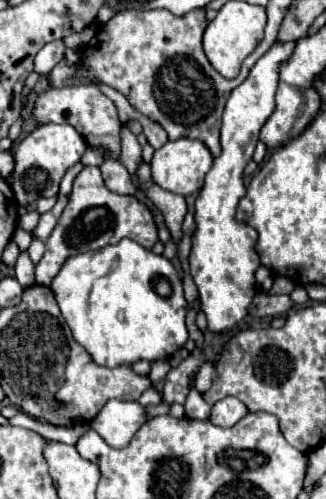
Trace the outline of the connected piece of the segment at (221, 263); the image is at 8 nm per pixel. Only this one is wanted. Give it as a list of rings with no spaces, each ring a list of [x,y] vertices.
[[[275,40],[273,46],[249,70],[245,82],[231,92],[223,112],[223,124],[221,124],[223,154],[215,158],[213,168],[205,178],[205,186],[201,188],[201,194],[195,202],[197,230],[193,234],[189,264],[191,264],[191,276],[199,290],[201,308],[207,316],[211,332],[233,328],[239,320],[243,320],[247,316],[251,298],[257,292],[255,270],[261,266],[261,258],[255,250],[257,230],[247,224],[239,224],[235,220],[235,210],[239,200],[245,196],[243,168],[253,158],[255,146],[259,142],[261,126],[275,110],[279,68],[281,62],[287,62],[289,54],[293,54],[293,46],[295,42]]]

